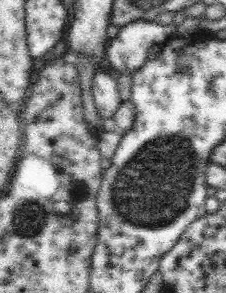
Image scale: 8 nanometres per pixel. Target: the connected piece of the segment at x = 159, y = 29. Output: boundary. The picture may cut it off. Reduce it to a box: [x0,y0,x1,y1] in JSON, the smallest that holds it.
[106,20,176,73]

